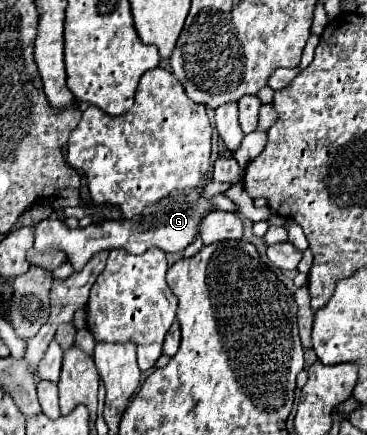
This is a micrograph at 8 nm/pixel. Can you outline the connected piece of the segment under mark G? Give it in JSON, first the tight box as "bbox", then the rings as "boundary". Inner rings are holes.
{"bbox":[34,173,214,273],"boundary":[[[206,173],[200,181],[198,187],[184,189],[184,191],[172,191],[168,197],[154,205],[146,205],[146,217],[144,213],[138,217],[132,217],[130,221],[104,221],[98,225],[88,225],[84,229],[68,229],[62,221],[58,219],[46,219],[36,225],[36,241],[34,249],[36,251],[47,251],[52,248],[64,249],[68,253],[68,259],[74,267],[74,273],[82,271],[82,267],[90,261],[92,255],[104,251],[104,249],[126,249],[132,255],[140,255],[150,247],[158,247],[166,253],[180,253],[184,251],[200,233],[200,219],[208,213],[214,211],[212,199],[204,199],[204,187],[212,183],[212,175]]]}

